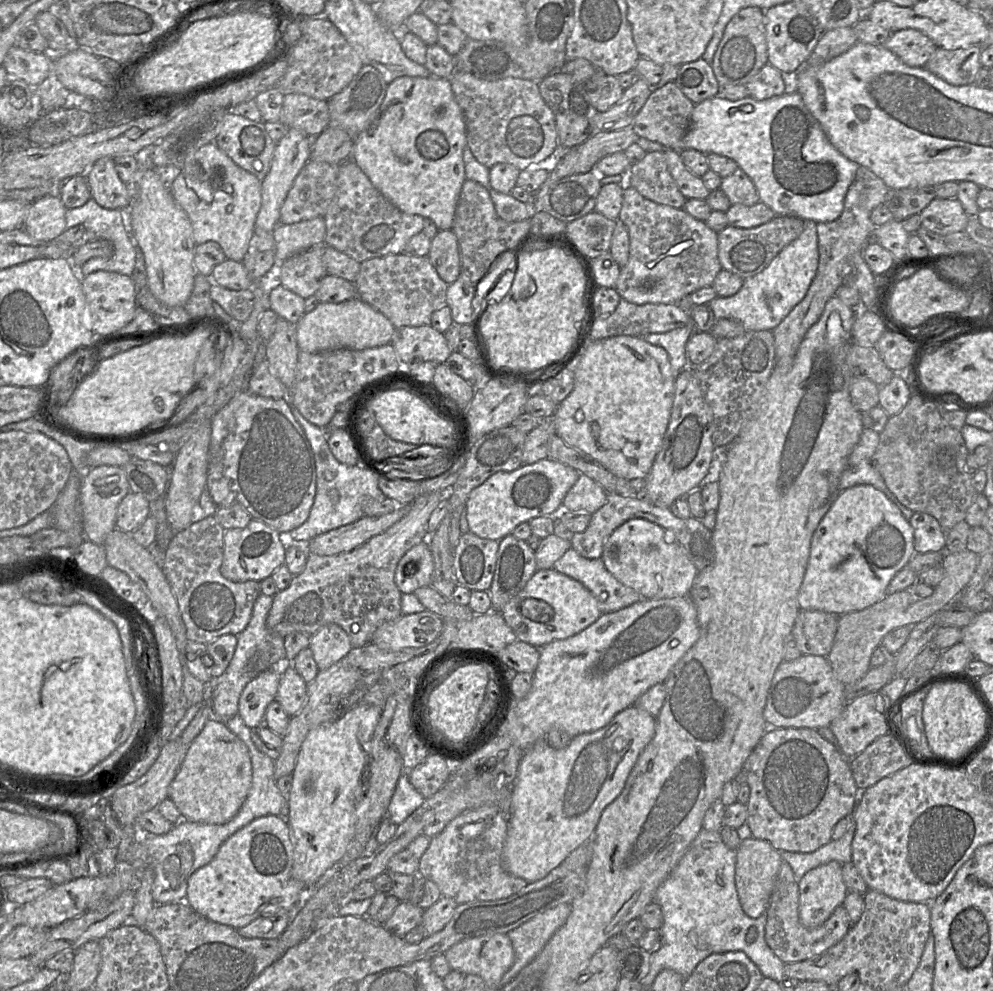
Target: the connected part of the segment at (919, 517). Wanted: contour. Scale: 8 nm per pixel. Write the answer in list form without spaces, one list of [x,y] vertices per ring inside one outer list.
[[[914,512],[909,523],[914,530],[915,553],[946,553],[946,534],[933,516]]]

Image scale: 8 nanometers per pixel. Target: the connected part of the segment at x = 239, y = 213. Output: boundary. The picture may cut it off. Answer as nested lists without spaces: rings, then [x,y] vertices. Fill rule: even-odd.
[[[214,142],[199,148],[192,156],[192,161],[186,162],[182,170],[173,165],[155,168],[152,152],[154,144],[134,155],[139,168],[156,169],[164,177],[164,183],[174,200],[191,221],[196,244],[215,241],[221,246],[226,259],[242,262],[250,249],[255,221],[261,207],[261,181],[239,167]]]

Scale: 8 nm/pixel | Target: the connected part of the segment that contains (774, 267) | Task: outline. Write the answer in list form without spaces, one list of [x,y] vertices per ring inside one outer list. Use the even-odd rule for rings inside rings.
[[[813,220],[803,221],[804,230],[801,235],[785,246],[761,272],[745,279],[736,294],[717,296],[708,303],[716,319],[739,321],[747,331],[772,331],[805,297],[817,272],[819,250],[817,223]]]

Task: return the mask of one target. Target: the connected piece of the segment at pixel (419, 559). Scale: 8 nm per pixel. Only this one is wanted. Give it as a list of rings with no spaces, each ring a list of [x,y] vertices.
[[[426,540],[412,547],[399,560],[395,583],[402,594],[413,594],[418,588],[431,585],[433,571],[433,555]]]

